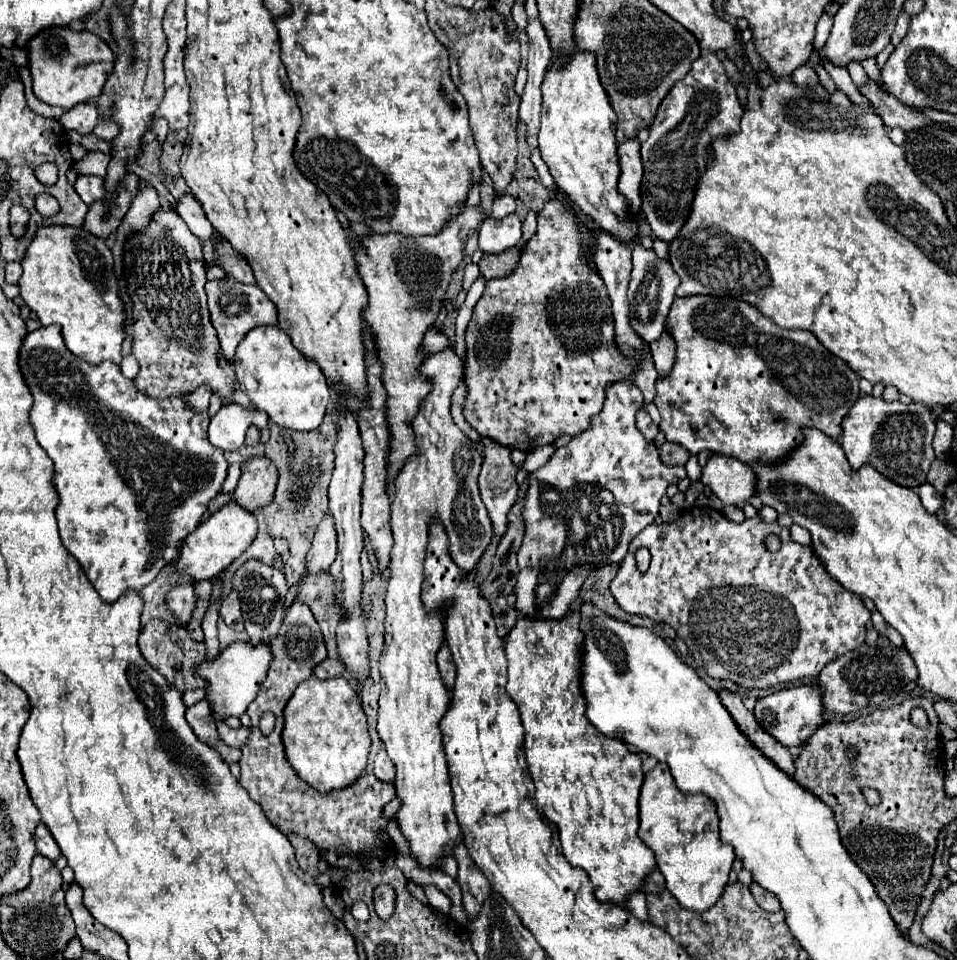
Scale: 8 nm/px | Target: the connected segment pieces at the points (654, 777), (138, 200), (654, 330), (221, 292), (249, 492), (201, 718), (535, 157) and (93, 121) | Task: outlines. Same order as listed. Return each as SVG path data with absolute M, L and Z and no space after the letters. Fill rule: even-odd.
M659 762L645 774L639 794L639 838L653 850L657 868L667 880L667 890L675 894L681 906L703 912L717 902L735 860L733 846L719 838L715 802L705 794L681 792L665 762Z
M141 180L141 182L139 182L139 192L137 192L137 196L133 198L131 208L129 208L129 212L125 214L123 222L121 222L119 232L117 232L117 240L115 240L115 244L113 244L113 256L115 256L115 272L117 272L117 276L121 276L121 264L123 264L123 262L121 262L121 254L123 254L123 244L125 244L125 240L127 240L127 236L129 236L131 232L135 232L135 230L143 230L143 228L149 224L153 212L155 212L159 206L161 206L161 202L159 202L157 190L155 190L149 182Z
M641 244L633 248L633 270L631 270L631 280L629 280L629 302L631 302L629 324L633 326L633 332L645 344L655 342L663 334L665 320L675 300L677 286L679 286L679 278L667 260L657 258L653 250L645 250Z
M223 278L223 280L211 280L207 282L207 304L211 312L211 324L217 330L221 354L225 360L233 362L235 358L235 348L239 342L245 338L245 334L257 326L271 326L277 324L277 310L275 304L263 294L259 286L249 286L241 284L233 278Z
M251 456L241 466L241 478L233 498L249 512L267 506L273 500L277 486L277 468L265 456Z
M201 700L199 704L187 708L187 722L193 728L193 732L197 734L197 738L201 738L201 742L217 748L221 758L227 764L233 764L233 748L227 746L221 738L215 738L217 728L215 728L215 720L211 716L211 708L209 708L207 700Z
M538 147L535 148L535 150L533 150L533 152L531 154L531 160L536 167L536 170L538 172L538 175L539 175L539 178L540 178L542 184L546 188L555 191L556 195L559 195L559 191L558 191L557 187L554 185L554 181L549 172L549 169L541 158Z
M85 102L81 106L75 106L73 110L67 110L59 118L59 122L63 124L65 130L75 130L81 136L93 134L93 128L97 126L97 120L99 120L99 114L97 114L97 108L95 108L93 102Z

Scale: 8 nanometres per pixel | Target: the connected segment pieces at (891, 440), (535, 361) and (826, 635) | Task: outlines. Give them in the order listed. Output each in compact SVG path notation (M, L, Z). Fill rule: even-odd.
M861 396L853 404L841 426L843 434L839 438L839 444L845 450L845 456L853 470L869 464L891 482L911 490L919 488L927 480L929 466L935 460L935 452L931 448L935 422L931 418L931 412L923 404L903 404L899 400L885 402L883 398Z
M553 198L551 202L547 202L543 206L543 210L537 214L539 226L537 226L537 234L529 240L529 244L523 248L521 252L521 260L519 266L505 278L495 278L489 280L485 284L485 292L479 298L479 302L475 304L473 310L473 318L467 326L467 334L465 334L465 342L467 342L467 358L465 358L465 384L467 384L467 400L465 400L465 408L463 408L463 416L467 418L467 422L483 436L483 438L491 438L493 442L499 442L501 446L507 446L511 450L521 450L521 452L533 452L539 446L551 444L555 442L559 436L569 434L575 436L579 432L583 432L591 418L595 414L599 414L601 406L603 406L603 396L607 386L619 382L619 380L629 380L629 374L633 374L633 358L625 358L617 346L615 346L615 326L613 326L613 314L611 314L611 302L605 290L605 284L601 280L601 276L589 268L585 256L579 250L579 242L585 240L587 244L591 244L593 234L589 232L589 228L569 210L565 210L565 200Z
M689 508L673 522L667 522L667 524L661 524L661 526L651 524L645 530L641 530L641 534L637 534L637 538L633 538L625 560L621 562L619 572L617 572L615 580L611 582L611 594L615 596L617 604L625 612L649 616L655 622L665 622L665 624L673 626L677 630L677 636L689 646L689 652L695 658L695 664L699 668L703 668L707 672L707 676L717 678L717 680L731 680L741 688L773 688L777 684L787 684L787 682L797 680L797 678L819 676L819 672L823 670L825 664L829 664L831 660L839 658L841 654L845 654L849 650L859 648L865 642L865 624L871 618L871 612L861 602L861 596L845 590L837 580L829 578L829 574L825 574L825 568L821 566L821 560L813 554L813 548L793 542L791 536L789 536L789 528L783 528L777 522L763 522L759 516L747 518L745 522L737 524L737 522L727 520L725 516L721 516L713 508ZM771 532L777 534L779 540L781 540L781 548L777 552L767 552L765 544L763 544L765 536L771 534ZM639 548L647 548L651 552L651 566L645 574L641 574L637 570L637 562L635 562L635 552Z

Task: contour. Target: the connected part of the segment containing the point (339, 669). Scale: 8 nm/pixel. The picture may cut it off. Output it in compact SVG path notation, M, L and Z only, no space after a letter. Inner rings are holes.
M327 658L325 662L321 662L321 664L315 668L315 676L321 678L321 680L329 680L329 678L341 676L343 672L345 672L345 666L343 666L339 660L331 660L331 658Z

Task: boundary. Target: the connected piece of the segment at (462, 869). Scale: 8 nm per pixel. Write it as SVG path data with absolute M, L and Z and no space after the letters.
M461 840L453 846L453 856L459 866L455 880L463 892L463 910L473 920L479 914L485 898L489 898L493 894L493 888L487 882L487 878L481 874L481 870L473 864L473 860L469 858L469 852Z

